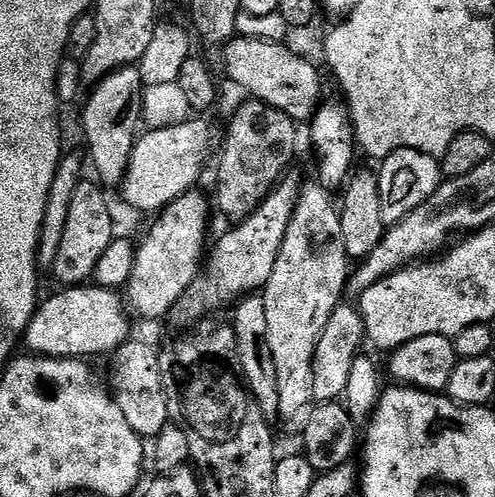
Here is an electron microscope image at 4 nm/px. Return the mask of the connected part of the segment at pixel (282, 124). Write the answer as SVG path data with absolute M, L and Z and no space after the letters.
M256 98L244 99L244 104L240 106L235 112L235 117L231 120L231 125L226 125L225 128L225 143L221 149L221 155L218 157L219 160L219 181L215 184L215 200L213 196L213 204L220 208L225 215L231 219L231 222L238 222L249 218L254 214L255 211L261 206L261 202L265 202L265 198L275 189L275 185L283 179L284 176L288 175L291 163L295 160L295 151L299 148L299 132L297 129L296 121L291 119L291 115L288 112L282 112L277 110L273 106L269 106L264 100L258 100Z

